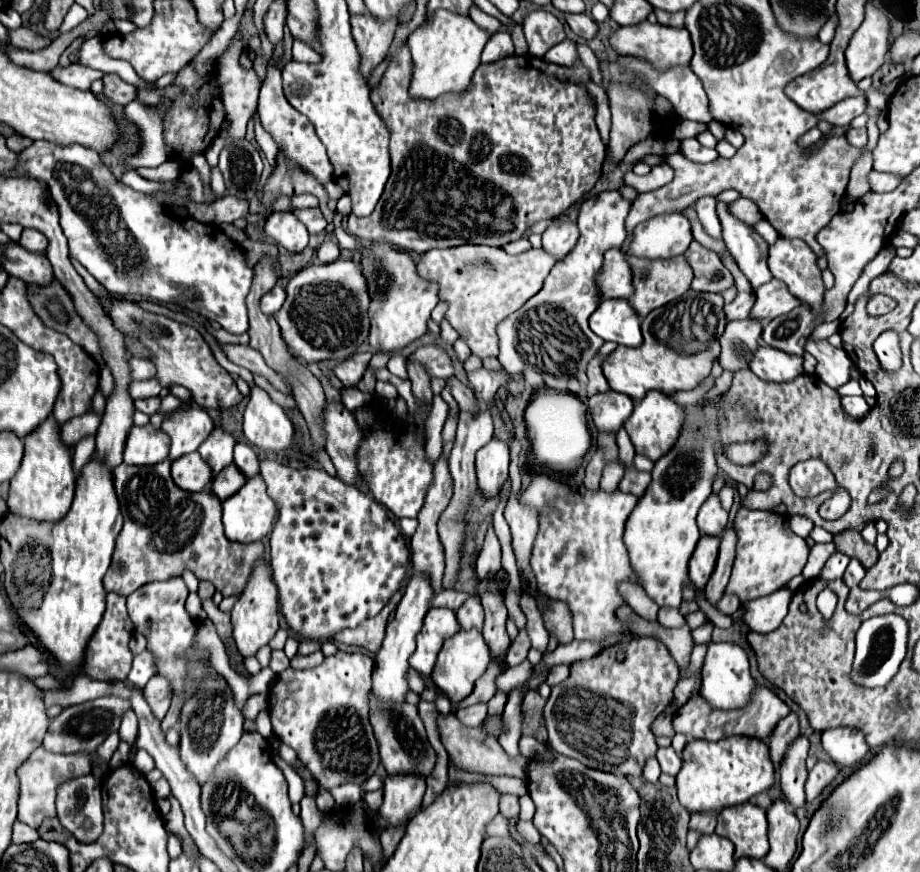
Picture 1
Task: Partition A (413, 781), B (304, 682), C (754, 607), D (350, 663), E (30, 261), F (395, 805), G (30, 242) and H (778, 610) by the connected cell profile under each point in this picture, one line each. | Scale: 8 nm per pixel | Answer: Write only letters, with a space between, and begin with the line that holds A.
A F
B D
C H
E
G

